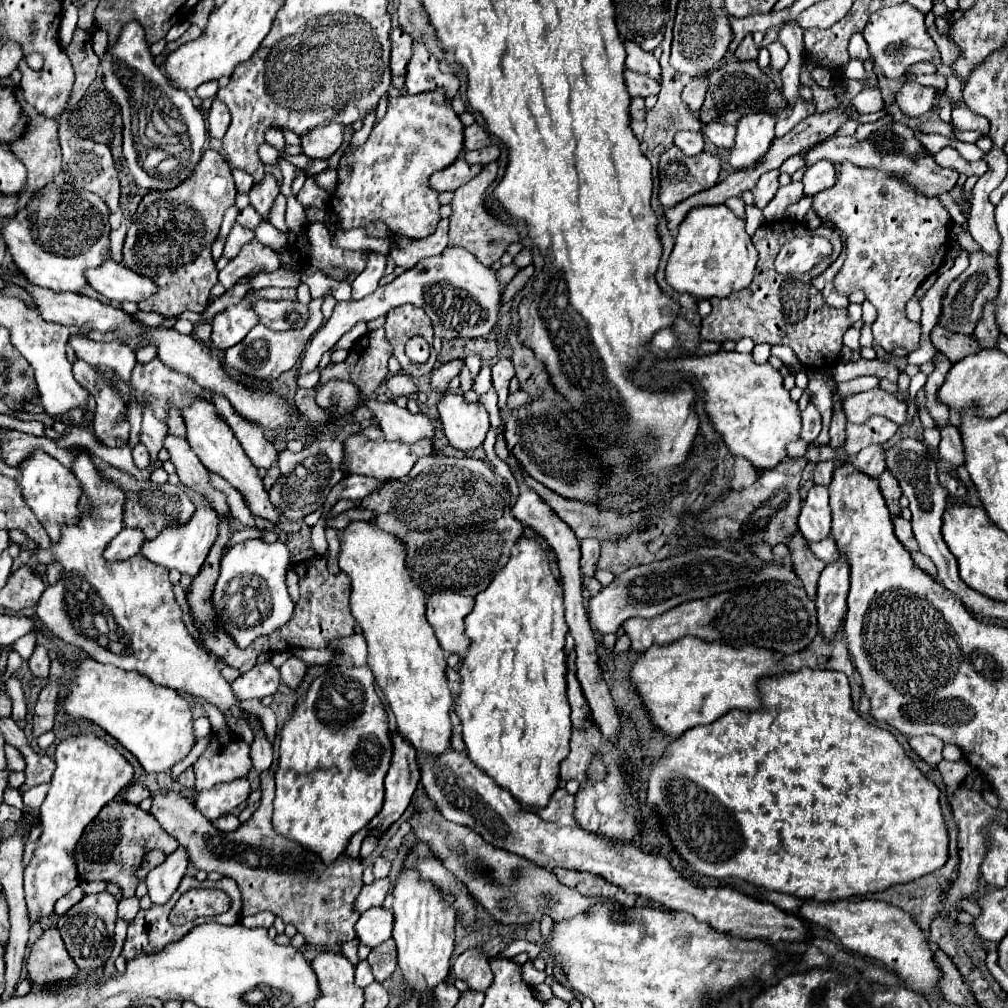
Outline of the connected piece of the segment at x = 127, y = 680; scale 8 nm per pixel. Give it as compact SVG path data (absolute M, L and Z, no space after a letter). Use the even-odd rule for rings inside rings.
M94 659L82 661L76 669L74 683L64 699L64 709L74 717L94 721L118 739L140 761L146 773L170 771L186 759L196 743L192 707L182 695L152 683L148 677L138 677L134 671L122 671Z

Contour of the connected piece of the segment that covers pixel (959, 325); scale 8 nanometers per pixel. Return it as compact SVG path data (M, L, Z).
M976 251L976 253L970 253L970 265L968 269L950 283L946 295L944 295L944 301L942 301L942 313L938 317L938 323L944 325L946 329L954 331L954 333L962 333L962 335L972 335L974 331L974 325L976 321L980 319L982 315L982 307L986 301L994 299L994 295L998 293L998 285L1000 285L1000 279L998 279L998 261L984 253L984 251Z

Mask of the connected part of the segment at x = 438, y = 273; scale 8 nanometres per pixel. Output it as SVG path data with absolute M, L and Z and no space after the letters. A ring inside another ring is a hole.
M446 247L444 253L436 257L426 257L418 265L414 265L410 271L398 275L394 281L382 283L372 295L360 301L338 301L332 311L332 317L310 339L298 367L298 377L312 373L318 367L324 351L328 351L356 323L382 317L390 309L400 307L404 303L412 303L426 311L426 315L430 317L434 325L434 337L438 339L488 335L498 319L498 303L500 303L500 291L502 291L494 273L496 273L494 269L484 267L466 249Z

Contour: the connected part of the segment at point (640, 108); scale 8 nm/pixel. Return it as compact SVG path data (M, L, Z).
M634 97L630 103L630 115L634 121L644 121L646 119L646 107L644 107L644 99L642 97Z

